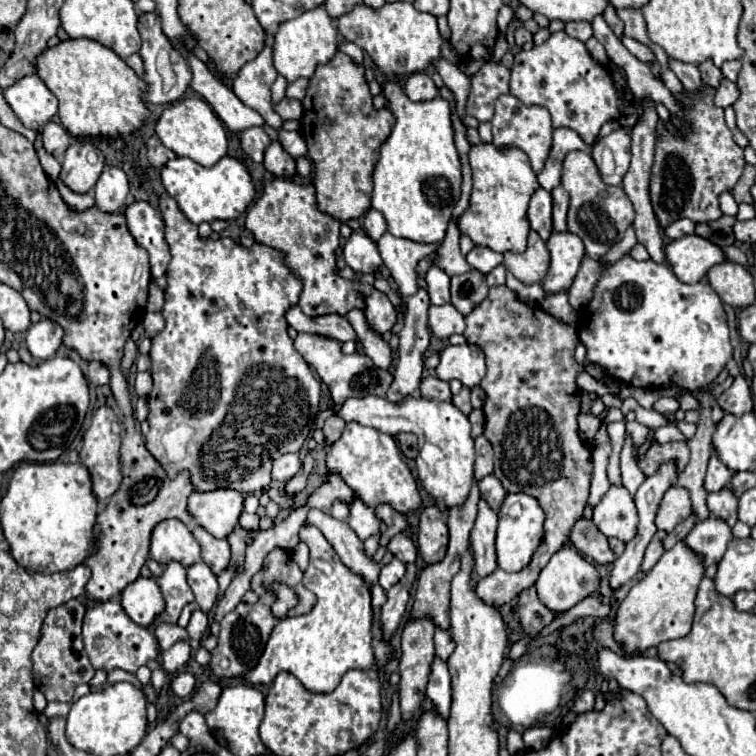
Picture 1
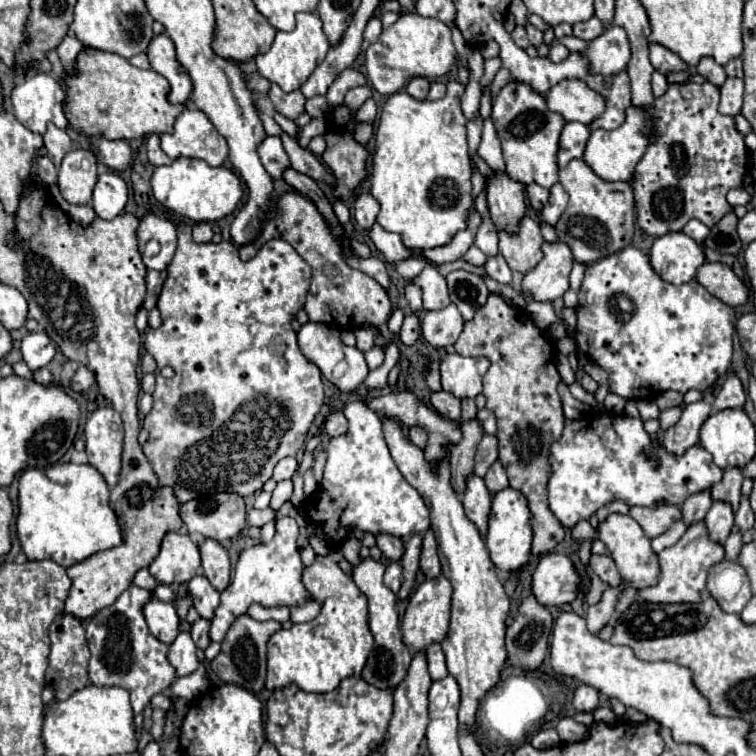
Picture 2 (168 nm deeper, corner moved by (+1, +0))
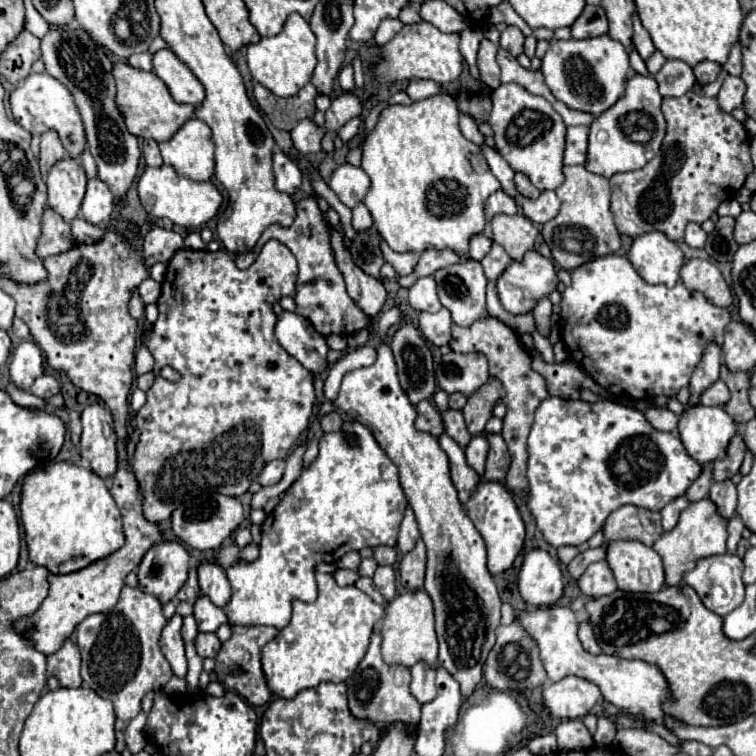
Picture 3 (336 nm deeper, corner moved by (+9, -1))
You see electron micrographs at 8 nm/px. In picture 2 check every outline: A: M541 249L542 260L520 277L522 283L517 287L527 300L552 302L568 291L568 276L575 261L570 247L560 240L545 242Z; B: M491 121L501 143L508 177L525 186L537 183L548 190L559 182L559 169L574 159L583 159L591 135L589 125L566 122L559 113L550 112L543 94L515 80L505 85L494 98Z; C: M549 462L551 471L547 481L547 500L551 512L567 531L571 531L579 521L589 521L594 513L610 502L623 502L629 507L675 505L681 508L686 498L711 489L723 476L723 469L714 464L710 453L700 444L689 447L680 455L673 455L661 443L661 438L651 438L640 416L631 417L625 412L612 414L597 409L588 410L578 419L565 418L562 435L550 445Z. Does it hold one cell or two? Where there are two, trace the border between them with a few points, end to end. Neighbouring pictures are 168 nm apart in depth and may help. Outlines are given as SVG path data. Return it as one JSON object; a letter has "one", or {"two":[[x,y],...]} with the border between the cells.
{"A":"one","B":{"two":[[566,122],[563,125],[558,142],[557,166],[559,168]]},"C":"one"}

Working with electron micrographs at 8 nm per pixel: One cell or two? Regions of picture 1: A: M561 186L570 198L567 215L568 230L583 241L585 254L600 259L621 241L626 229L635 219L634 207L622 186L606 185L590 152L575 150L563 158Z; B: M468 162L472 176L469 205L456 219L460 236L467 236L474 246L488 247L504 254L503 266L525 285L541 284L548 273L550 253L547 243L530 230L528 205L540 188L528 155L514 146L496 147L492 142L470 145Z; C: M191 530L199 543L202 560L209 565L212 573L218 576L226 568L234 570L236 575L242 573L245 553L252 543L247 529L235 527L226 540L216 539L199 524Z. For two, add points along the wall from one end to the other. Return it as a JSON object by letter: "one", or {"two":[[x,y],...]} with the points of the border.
{"A":"one","B":{"two":[[530,230],[527,236],[526,248],[522,252],[506,251],[503,253]]},"C":{"two":[[226,540],[230,552],[226,567]]}}

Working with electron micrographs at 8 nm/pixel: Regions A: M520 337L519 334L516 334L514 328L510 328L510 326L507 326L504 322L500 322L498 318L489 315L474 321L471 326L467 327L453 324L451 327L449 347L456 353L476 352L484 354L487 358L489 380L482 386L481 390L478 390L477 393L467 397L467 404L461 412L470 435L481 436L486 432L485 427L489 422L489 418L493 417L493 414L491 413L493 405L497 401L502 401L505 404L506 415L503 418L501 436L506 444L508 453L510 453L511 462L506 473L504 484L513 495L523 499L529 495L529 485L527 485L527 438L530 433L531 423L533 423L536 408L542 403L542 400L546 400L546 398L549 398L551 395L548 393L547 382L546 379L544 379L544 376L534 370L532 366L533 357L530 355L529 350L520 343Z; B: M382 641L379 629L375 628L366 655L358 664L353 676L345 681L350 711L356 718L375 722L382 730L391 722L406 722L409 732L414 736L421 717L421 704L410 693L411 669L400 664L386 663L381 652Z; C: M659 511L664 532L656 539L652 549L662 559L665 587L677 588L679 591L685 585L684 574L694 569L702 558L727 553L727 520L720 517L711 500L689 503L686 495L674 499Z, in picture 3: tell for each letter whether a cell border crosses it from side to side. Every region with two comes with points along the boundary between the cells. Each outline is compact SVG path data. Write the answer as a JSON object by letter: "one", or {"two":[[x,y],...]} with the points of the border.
{"A":{"two":[[489,378],[494,378],[502,387],[501,400]]},"B":"one","C":{"two":[[689,503],[679,514],[674,527],[664,532]]}}

